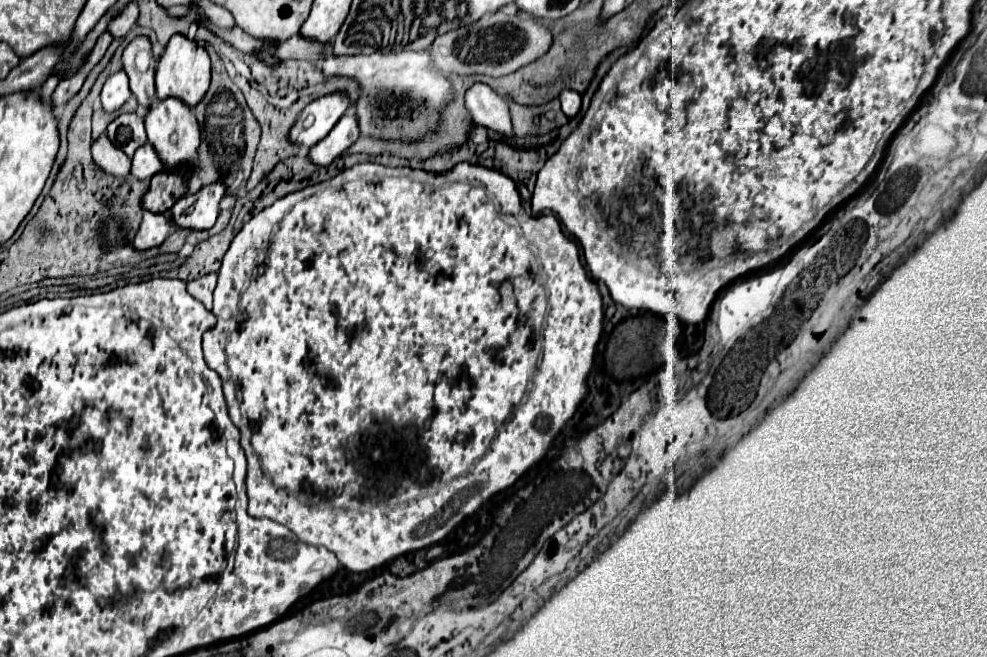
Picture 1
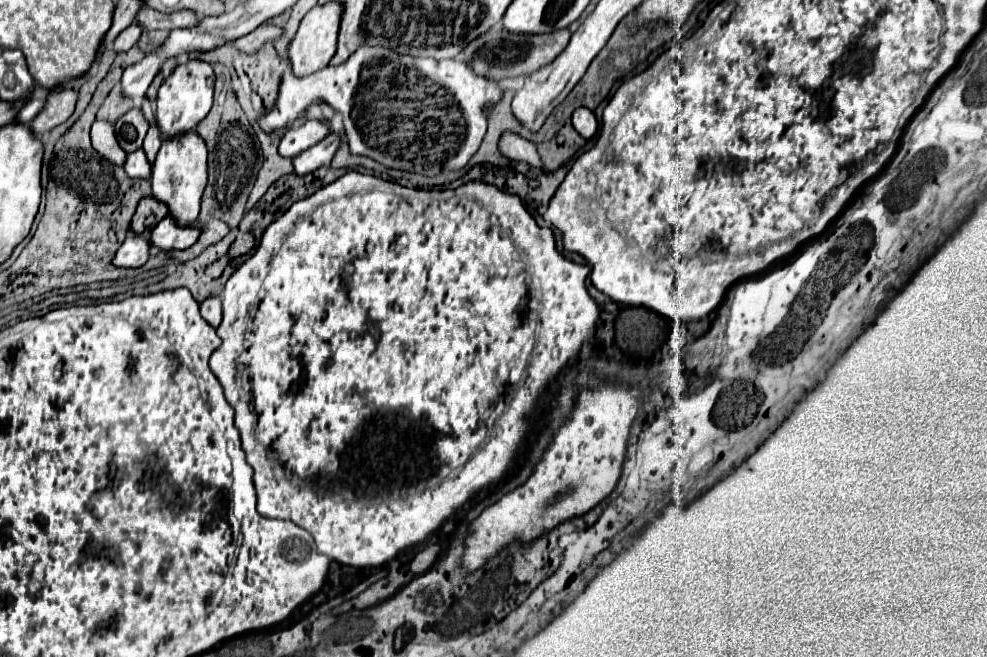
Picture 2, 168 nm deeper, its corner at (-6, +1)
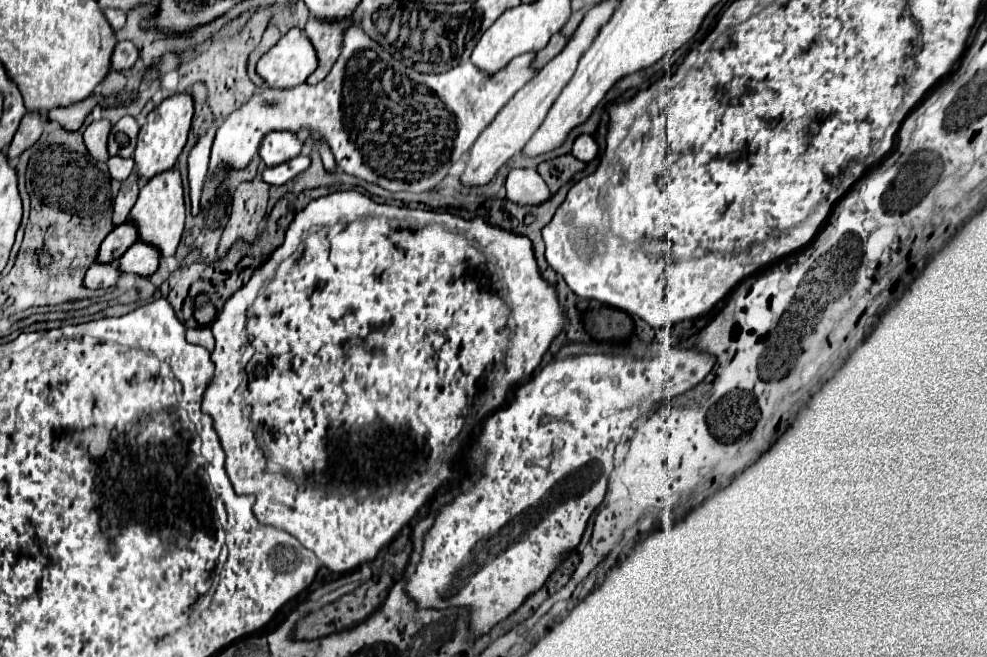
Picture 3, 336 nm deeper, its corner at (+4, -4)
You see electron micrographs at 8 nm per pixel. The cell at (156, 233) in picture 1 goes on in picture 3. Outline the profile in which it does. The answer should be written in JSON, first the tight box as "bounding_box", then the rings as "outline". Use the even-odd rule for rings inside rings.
{"bounding_box":[84,263,120,289],"outline":[[[108,263],[108,265],[92,265],[86,271],[84,277],[84,285],[88,289],[108,289],[110,285],[116,283],[116,279],[120,277],[120,271],[116,267],[116,263]]]}

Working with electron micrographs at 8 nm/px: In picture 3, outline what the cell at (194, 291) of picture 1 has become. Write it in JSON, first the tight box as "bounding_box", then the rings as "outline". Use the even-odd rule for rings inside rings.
{"bounding_box":[186,327,214,353],"outline":[[[196,327],[196,329],[188,329],[186,331],[186,341],[194,343],[194,345],[202,345],[204,349],[208,349],[212,353],[214,349],[214,337],[210,327]]]}

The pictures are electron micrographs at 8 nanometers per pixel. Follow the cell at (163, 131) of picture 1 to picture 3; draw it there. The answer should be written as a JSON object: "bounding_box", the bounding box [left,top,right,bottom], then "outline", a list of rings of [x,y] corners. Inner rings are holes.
{"bounding_box":[128,169,184,257],"outline":[[[176,169],[160,173],[158,177],[150,179],[150,183],[146,183],[140,189],[138,201],[128,215],[128,221],[132,221],[138,227],[138,239],[142,243],[154,245],[158,249],[160,257],[174,255],[176,247],[180,243],[182,229],[184,229],[184,197],[182,197],[182,193],[184,193],[182,179]]]}

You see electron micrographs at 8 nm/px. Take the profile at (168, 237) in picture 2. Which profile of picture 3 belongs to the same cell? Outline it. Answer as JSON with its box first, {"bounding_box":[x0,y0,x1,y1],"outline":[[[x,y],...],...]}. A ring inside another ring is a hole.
{"bounding_box":[118,241,160,277],"outline":[[[136,241],[124,253],[124,257],[120,257],[118,269],[120,273],[134,273],[140,277],[150,277],[158,269],[158,263],[160,263],[158,249],[154,249],[152,245],[142,245],[142,241]]]}

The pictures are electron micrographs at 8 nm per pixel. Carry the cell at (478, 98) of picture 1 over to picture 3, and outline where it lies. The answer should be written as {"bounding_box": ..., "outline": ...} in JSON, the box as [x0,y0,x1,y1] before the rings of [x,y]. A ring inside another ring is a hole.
{"bounding_box":[506,169,550,205],"outline":[[[514,169],[506,179],[506,199],[516,205],[542,205],[550,199],[544,179],[534,169]]]}

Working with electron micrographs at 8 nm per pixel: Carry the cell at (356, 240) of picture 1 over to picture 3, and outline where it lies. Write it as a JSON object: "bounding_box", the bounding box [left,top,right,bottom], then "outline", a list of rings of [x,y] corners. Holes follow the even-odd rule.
{"bounding_box":[202,191,566,573],"outline":[[[344,191],[312,201],[304,211],[296,215],[283,244],[270,255],[260,269],[256,269],[252,279],[226,301],[224,311],[212,323],[215,338],[215,347],[211,353],[215,367],[214,381],[206,389],[202,401],[202,411],[212,417],[214,429],[224,449],[225,469],[234,491],[256,495],[254,515],[260,523],[288,531],[306,549],[310,549],[328,569],[336,573],[350,571],[366,561],[372,561],[378,551],[388,545],[404,525],[410,523],[410,519],[434,495],[434,491],[458,475],[456,457],[462,451],[460,441],[468,441],[474,427],[478,427],[484,413],[484,401],[494,399],[494,409],[498,409],[506,399],[508,385],[518,383],[520,379],[526,379],[534,373],[534,369],[542,361],[542,355],[548,351],[554,337],[566,325],[562,307],[556,297],[556,289],[542,279],[532,253],[532,245],[526,237],[502,231],[500,227],[486,225],[480,217],[474,221],[464,221],[450,213],[414,211],[408,213],[410,217],[406,217],[404,221],[398,221],[386,215],[378,215],[378,207],[390,205],[378,205],[366,195],[360,195],[358,191]],[[320,211],[324,213],[320,215]],[[326,211],[334,211],[336,215],[326,219]],[[488,259],[498,261],[498,269],[502,269],[502,279],[508,287],[506,301],[490,289],[490,281],[486,275]],[[248,287],[254,289],[254,295]],[[510,317],[514,317],[516,327],[510,325]],[[498,361],[504,369],[504,375],[494,383],[492,389],[486,389],[486,377],[492,373],[494,363]],[[240,377],[244,383],[242,389],[238,389]],[[262,449],[266,449],[266,453],[262,453]]]}

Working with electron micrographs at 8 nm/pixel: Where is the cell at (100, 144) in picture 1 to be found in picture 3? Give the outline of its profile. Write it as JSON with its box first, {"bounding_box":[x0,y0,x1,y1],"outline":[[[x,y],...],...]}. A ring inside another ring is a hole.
{"bounding_box":[84,119,112,161],"outline":[[[100,119],[100,121],[92,121],[84,131],[84,143],[96,161],[108,161],[110,157],[106,149],[110,127],[112,125],[108,119]]]}

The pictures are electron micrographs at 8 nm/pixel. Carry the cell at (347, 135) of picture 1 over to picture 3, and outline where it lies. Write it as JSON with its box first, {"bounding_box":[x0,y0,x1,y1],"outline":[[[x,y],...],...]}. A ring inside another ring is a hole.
{"bounding_box":[262,155,310,185],"outline":[[[298,155],[290,161],[284,161],[280,165],[274,165],[274,167],[266,167],[262,171],[262,179],[268,183],[268,185],[284,185],[288,181],[292,181],[298,173],[302,173],[306,167],[310,165],[310,159],[304,157],[304,155]]]}

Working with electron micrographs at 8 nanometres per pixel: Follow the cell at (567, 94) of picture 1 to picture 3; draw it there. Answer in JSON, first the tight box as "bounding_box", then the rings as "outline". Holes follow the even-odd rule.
{"bounding_box":[572,135,598,163],"outline":[[[580,135],[576,141],[574,141],[574,147],[572,147],[572,155],[584,163],[590,163],[598,157],[598,143],[590,137],[590,135]]]}

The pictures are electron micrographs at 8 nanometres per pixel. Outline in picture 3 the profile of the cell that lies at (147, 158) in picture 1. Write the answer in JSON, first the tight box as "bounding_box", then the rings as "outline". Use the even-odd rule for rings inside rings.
{"bounding_box":[108,157,134,181],"outline":[[[110,157],[108,159],[108,169],[110,169],[110,175],[118,181],[124,181],[128,179],[128,175],[132,173],[134,169],[134,159],[124,159],[124,157]]]}

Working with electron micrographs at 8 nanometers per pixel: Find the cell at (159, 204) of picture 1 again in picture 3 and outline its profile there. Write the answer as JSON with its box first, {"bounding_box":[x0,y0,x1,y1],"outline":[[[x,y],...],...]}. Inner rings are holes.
{"bounding_box":[96,223,138,263],"outline":[[[132,223],[118,225],[100,245],[96,263],[112,263],[118,261],[134,243],[138,241],[138,233],[134,233]]]}

